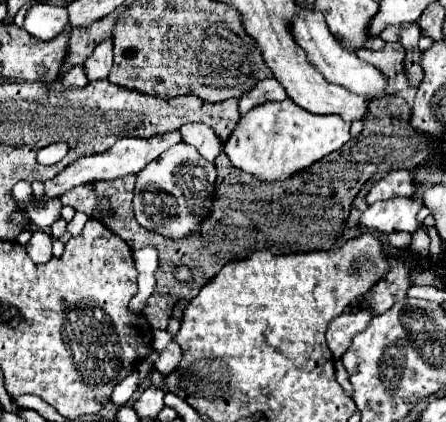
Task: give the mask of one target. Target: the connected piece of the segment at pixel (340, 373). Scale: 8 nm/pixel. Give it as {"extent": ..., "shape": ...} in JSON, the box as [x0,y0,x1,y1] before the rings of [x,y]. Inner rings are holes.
{"extent":[335,359,353,397],"shape":[[[341,359],[335,360],[336,379],[338,383],[343,387],[345,393],[351,397],[353,393],[353,386],[349,382],[349,375],[346,372]]]}

